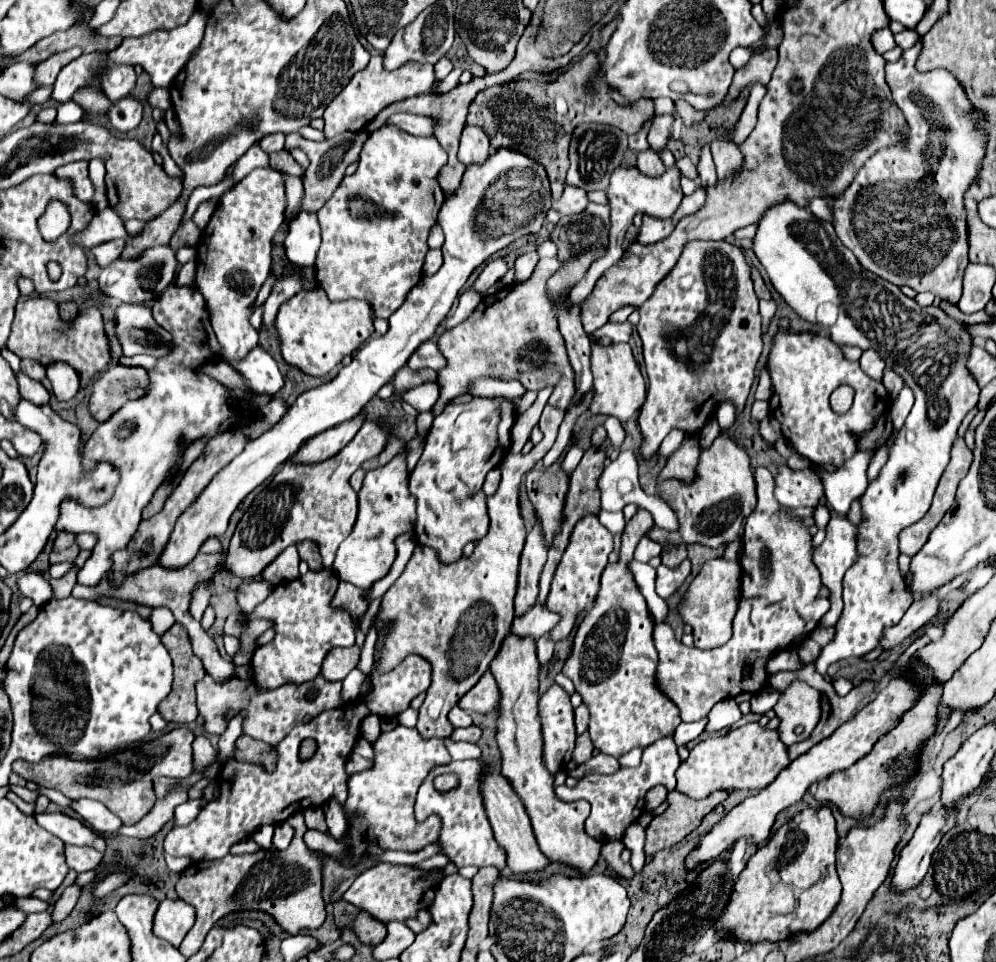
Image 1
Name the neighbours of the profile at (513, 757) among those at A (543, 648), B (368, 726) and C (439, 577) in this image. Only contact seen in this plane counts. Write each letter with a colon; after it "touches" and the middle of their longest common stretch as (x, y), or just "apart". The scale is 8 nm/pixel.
A: touches (536, 654)
B: apart
C: touches (498, 649)

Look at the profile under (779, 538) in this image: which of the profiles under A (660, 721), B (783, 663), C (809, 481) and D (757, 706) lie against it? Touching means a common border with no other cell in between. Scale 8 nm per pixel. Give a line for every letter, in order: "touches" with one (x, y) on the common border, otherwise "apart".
A: touches (656, 672)
B: touches (770, 658)
C: touches (774, 491)
D: touches (761, 690)

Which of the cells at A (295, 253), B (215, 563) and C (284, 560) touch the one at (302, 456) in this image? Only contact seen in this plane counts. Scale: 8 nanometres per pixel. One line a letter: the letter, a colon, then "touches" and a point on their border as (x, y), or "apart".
A: apart
B: touches (329, 457)
C: apart

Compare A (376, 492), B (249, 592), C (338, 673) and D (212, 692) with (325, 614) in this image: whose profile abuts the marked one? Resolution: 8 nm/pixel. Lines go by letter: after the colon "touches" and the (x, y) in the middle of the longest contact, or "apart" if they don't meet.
A: touches (335, 573)
B: touches (264, 600)
C: touches (330, 650)
D: touches (282, 684)

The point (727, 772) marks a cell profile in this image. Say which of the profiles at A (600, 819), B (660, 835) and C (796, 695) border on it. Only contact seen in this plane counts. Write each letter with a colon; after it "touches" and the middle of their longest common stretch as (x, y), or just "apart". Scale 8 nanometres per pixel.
A: touches (674, 775)
B: touches (700, 798)
C: touches (780, 738)

